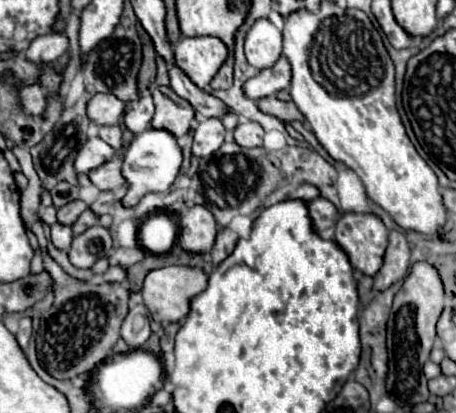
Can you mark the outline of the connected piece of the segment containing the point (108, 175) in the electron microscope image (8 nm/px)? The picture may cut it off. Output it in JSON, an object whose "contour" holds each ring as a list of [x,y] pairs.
{"contour":[[[110,159],[110,161],[102,163],[100,167],[92,169],[92,171],[88,173],[88,177],[90,177],[90,181],[92,181],[98,189],[102,189],[102,191],[106,191],[106,189],[114,191],[114,189],[126,185],[126,181],[122,181],[120,167],[122,167],[122,159]]]}

